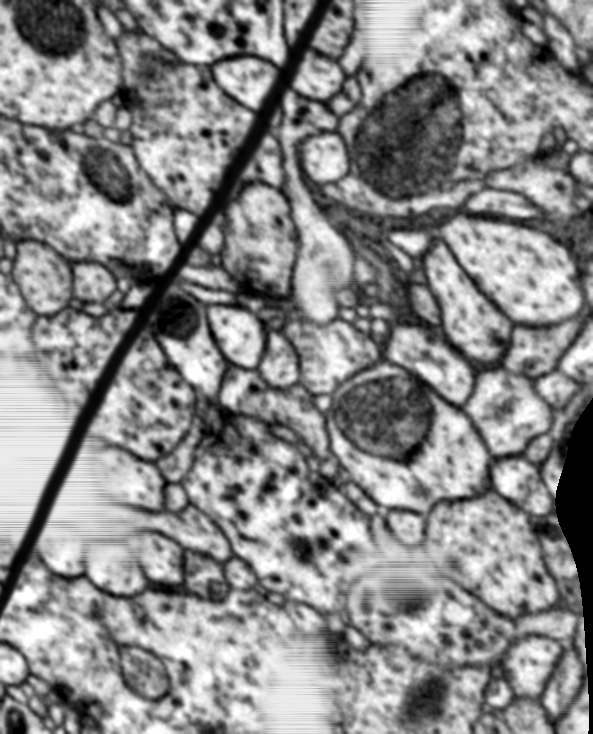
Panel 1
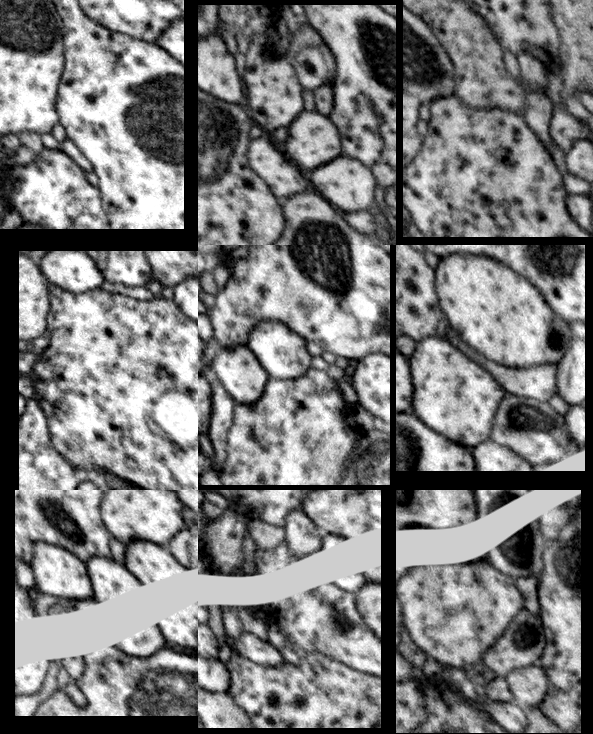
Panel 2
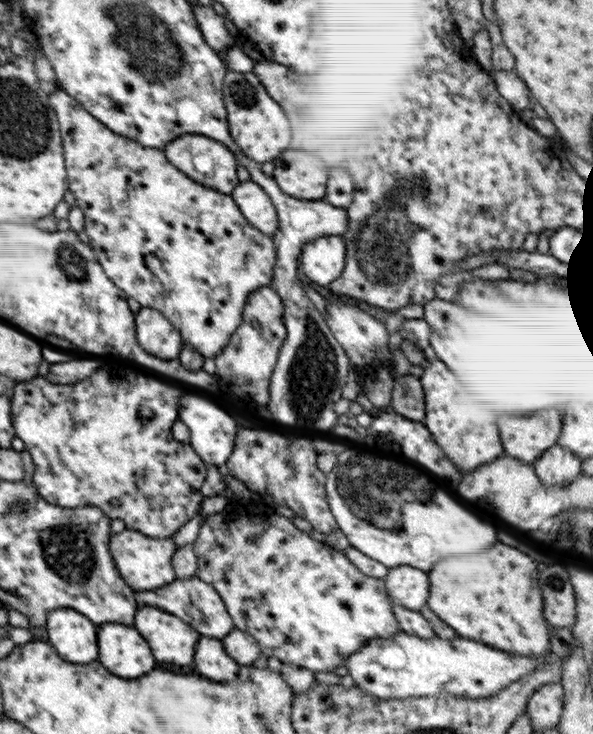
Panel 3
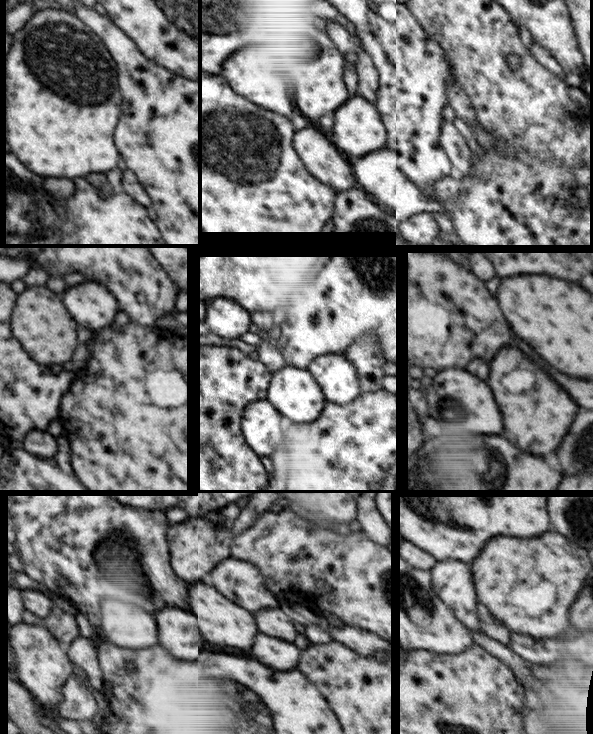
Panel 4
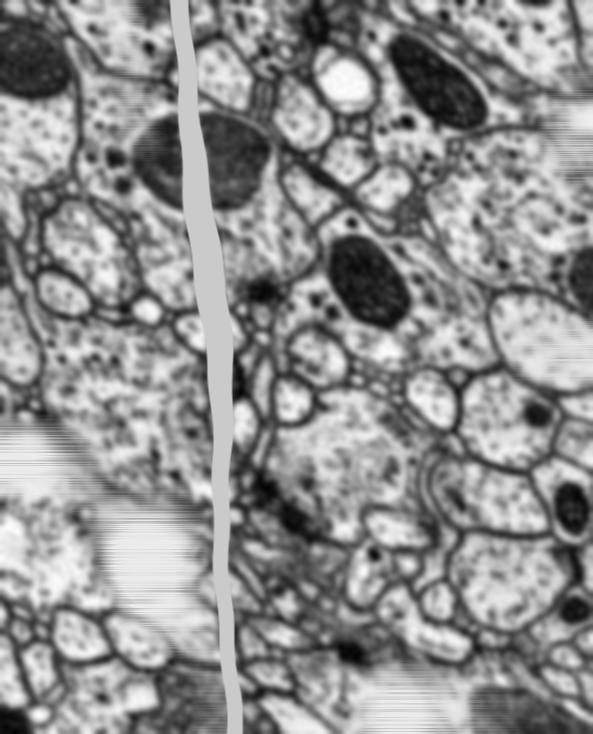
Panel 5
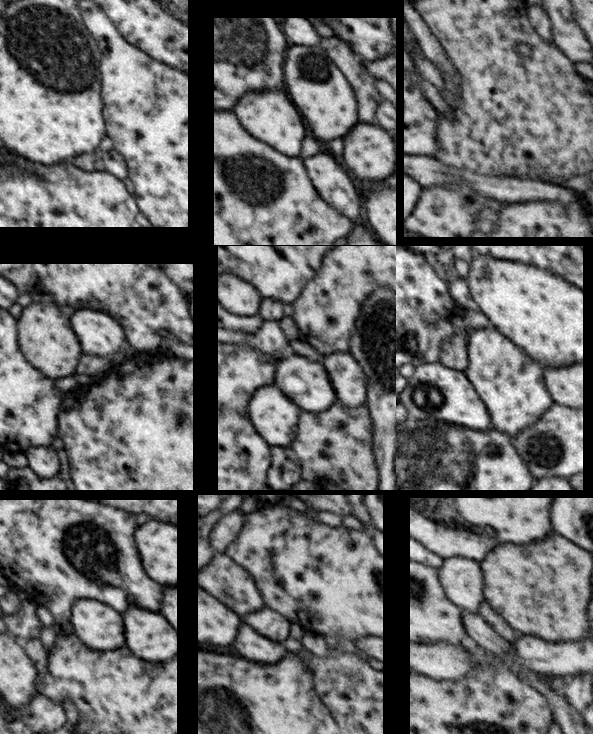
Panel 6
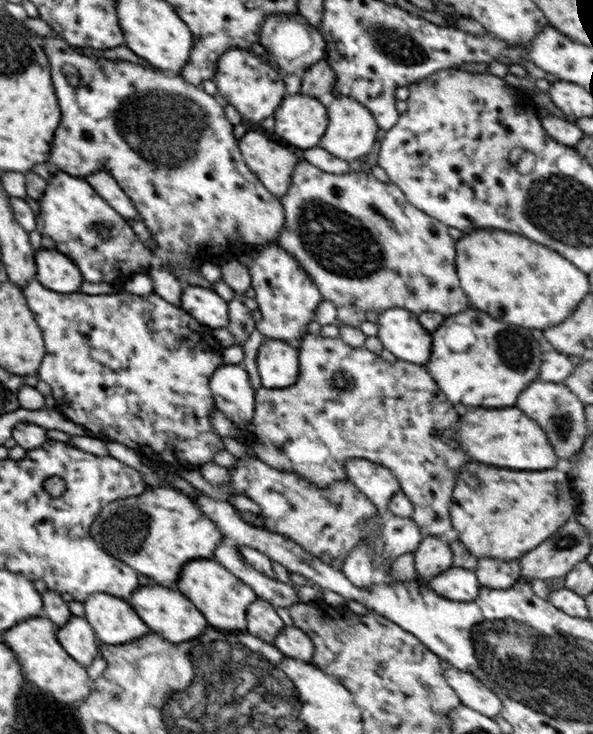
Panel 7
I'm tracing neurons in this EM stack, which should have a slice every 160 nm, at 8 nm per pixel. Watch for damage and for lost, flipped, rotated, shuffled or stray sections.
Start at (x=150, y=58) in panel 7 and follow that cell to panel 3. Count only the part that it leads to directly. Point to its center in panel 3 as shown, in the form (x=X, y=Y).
(x=202, y=159)

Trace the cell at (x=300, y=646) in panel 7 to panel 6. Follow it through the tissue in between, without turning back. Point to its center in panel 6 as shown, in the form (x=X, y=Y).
(x=250, y=645)

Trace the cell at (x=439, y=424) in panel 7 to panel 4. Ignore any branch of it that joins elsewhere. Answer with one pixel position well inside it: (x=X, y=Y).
(x=336, y=462)

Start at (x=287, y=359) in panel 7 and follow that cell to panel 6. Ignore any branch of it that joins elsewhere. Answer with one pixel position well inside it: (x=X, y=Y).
(x=304, y=381)

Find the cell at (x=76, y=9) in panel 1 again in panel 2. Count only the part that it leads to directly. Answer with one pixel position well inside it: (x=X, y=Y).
(x=7, y=55)

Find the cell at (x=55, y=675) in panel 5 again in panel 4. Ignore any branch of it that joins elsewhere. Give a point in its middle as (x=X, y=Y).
(x=79, y=705)

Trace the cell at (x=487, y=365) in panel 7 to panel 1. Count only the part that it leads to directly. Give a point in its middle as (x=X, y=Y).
(x=475, y=329)

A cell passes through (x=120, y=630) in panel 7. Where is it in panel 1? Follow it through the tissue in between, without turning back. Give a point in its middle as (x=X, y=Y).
(x=63, y=549)

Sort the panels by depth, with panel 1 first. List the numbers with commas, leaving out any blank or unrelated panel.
1, 3, 6, 4, 2, 5, 7

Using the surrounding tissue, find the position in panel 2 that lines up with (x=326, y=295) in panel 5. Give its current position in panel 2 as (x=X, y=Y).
(x=283, y=269)

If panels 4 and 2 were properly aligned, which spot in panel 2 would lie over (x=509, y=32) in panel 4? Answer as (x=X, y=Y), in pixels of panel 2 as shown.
(x=481, y=13)

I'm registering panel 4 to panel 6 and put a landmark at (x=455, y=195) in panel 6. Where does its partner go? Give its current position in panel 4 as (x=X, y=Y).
(x=444, y=203)

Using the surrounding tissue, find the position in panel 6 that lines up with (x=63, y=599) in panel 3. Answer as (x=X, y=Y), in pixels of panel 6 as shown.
(x=85, y=584)

